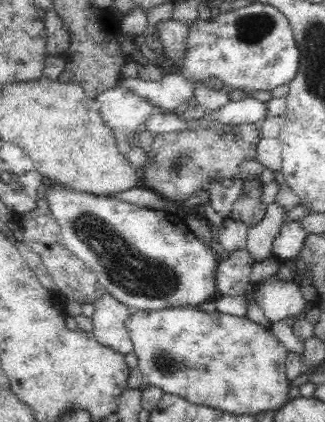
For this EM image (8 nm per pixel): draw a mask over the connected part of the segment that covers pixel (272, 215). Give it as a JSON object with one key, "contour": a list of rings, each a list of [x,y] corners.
{"contour":[[[277,202],[267,203],[263,219],[248,229],[246,249],[255,262],[261,263],[271,256],[272,243],[279,235],[286,211]]]}

